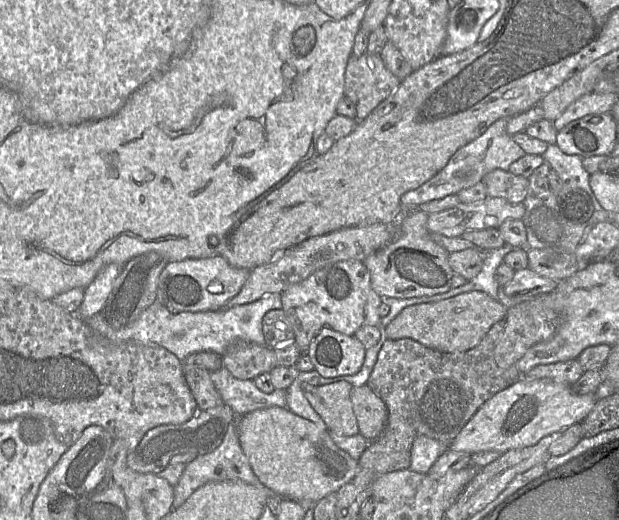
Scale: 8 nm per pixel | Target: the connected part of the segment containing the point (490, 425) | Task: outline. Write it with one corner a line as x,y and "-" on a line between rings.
521,377
518,381
488,399
450,443
448,449
468,454
483,451
496,451
503,454
512,449
529,447
552,433
581,423
591,412
598,399
598,393
578,395
568,385
551,380
524,380

